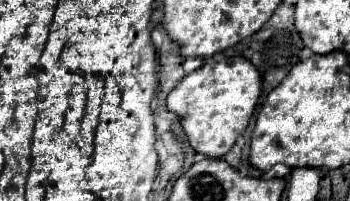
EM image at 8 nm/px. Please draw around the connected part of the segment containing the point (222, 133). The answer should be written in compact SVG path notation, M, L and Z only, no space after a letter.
M241 56L225 58L225 60L207 60L203 68L187 74L167 96L167 110L177 114L181 120L181 128L187 136L187 142L197 154L207 158L225 156L235 144L237 136L247 128L255 104L261 94L261 76L249 60L241 60Z

